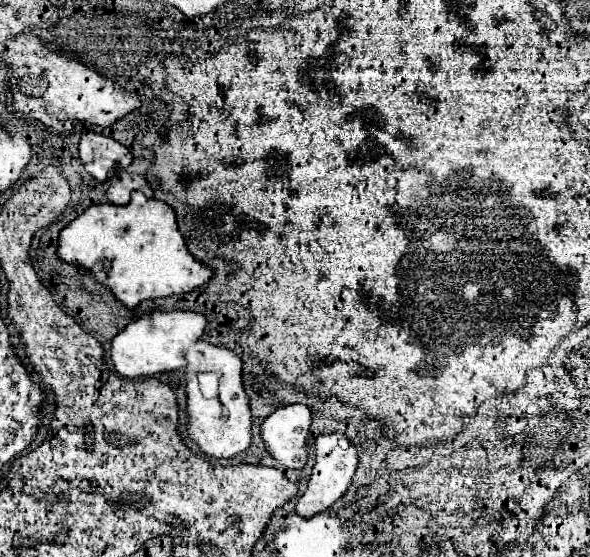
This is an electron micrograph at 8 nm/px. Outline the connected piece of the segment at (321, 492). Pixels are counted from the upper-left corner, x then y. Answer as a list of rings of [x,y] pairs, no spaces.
[[[341,432],[317,436],[315,444],[317,444],[317,464],[313,466],[313,474],[311,474],[311,480],[309,480],[305,494],[297,502],[297,512],[303,518],[311,518],[311,516],[331,508],[347,492],[347,488],[353,484],[353,474],[355,474],[357,464],[359,464],[357,448]]]

